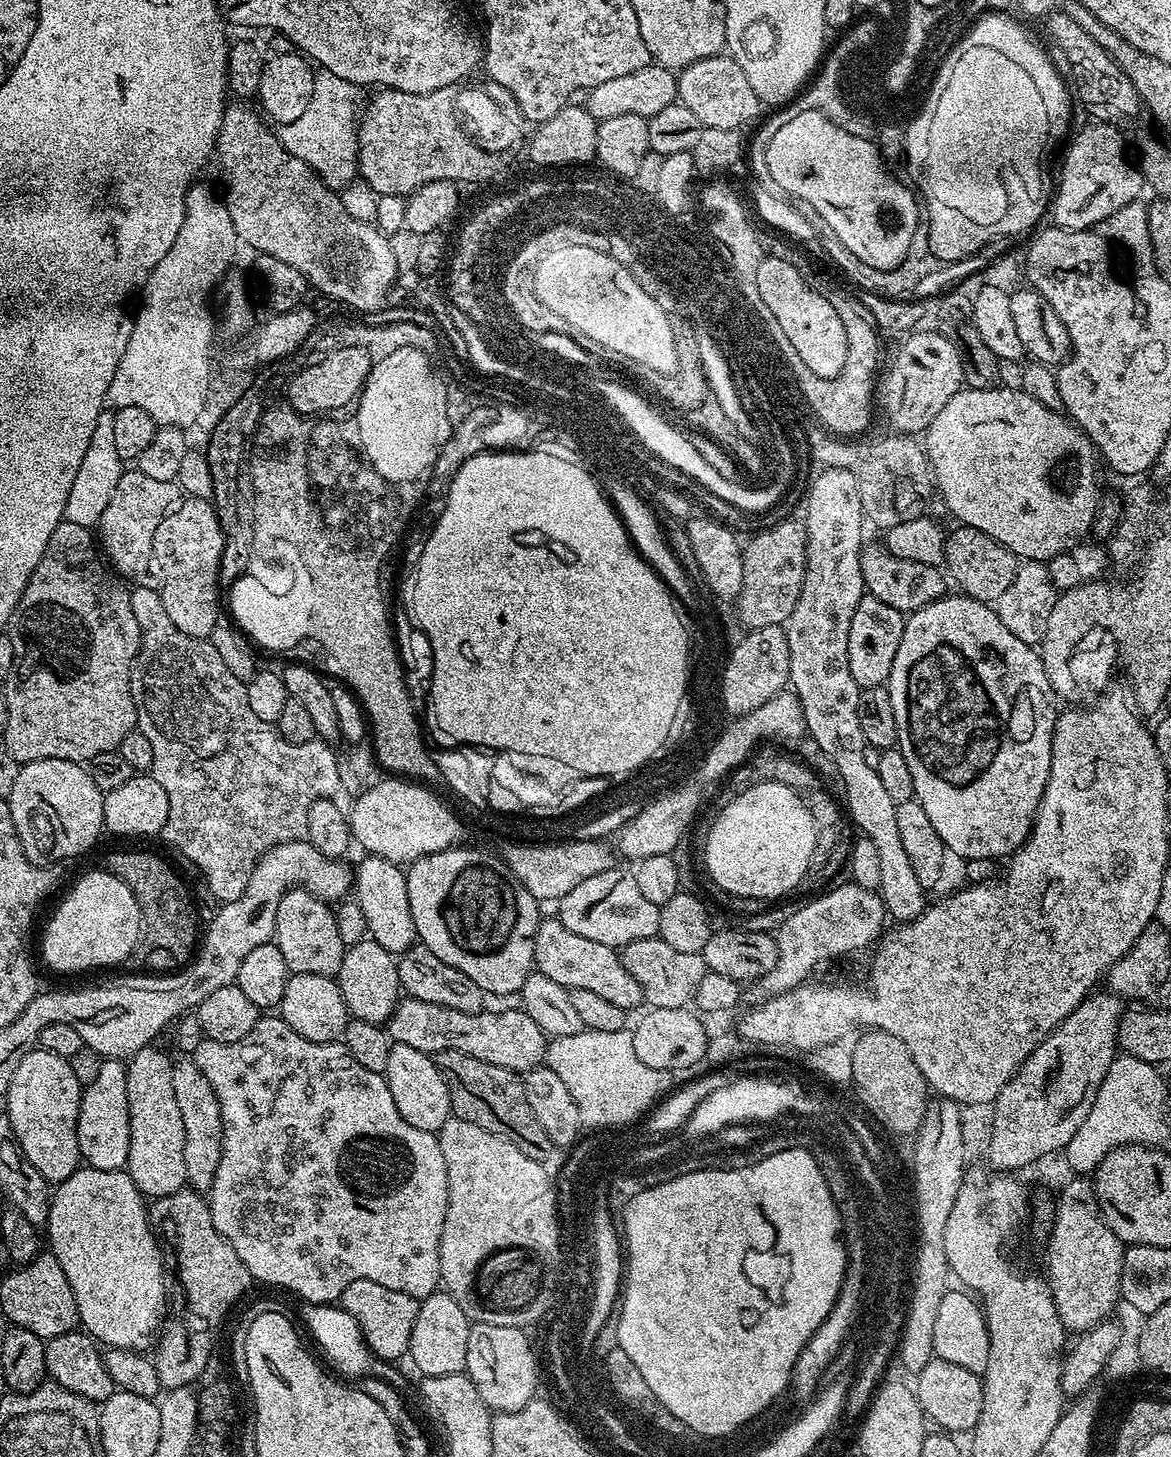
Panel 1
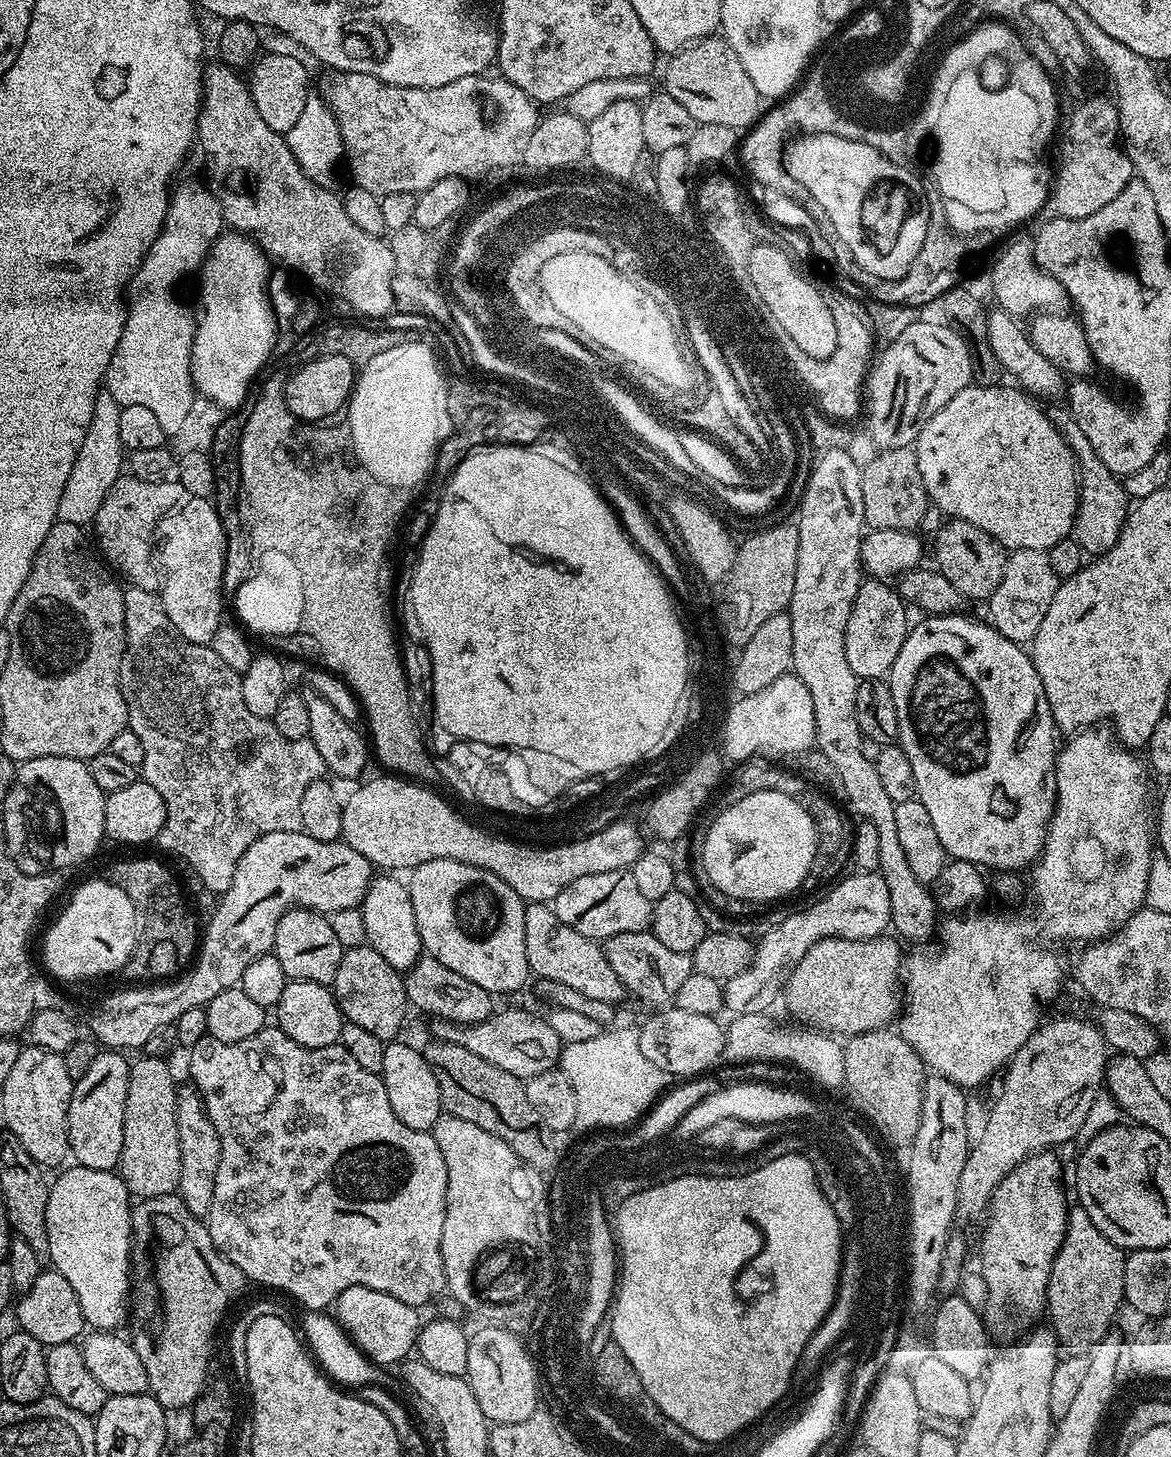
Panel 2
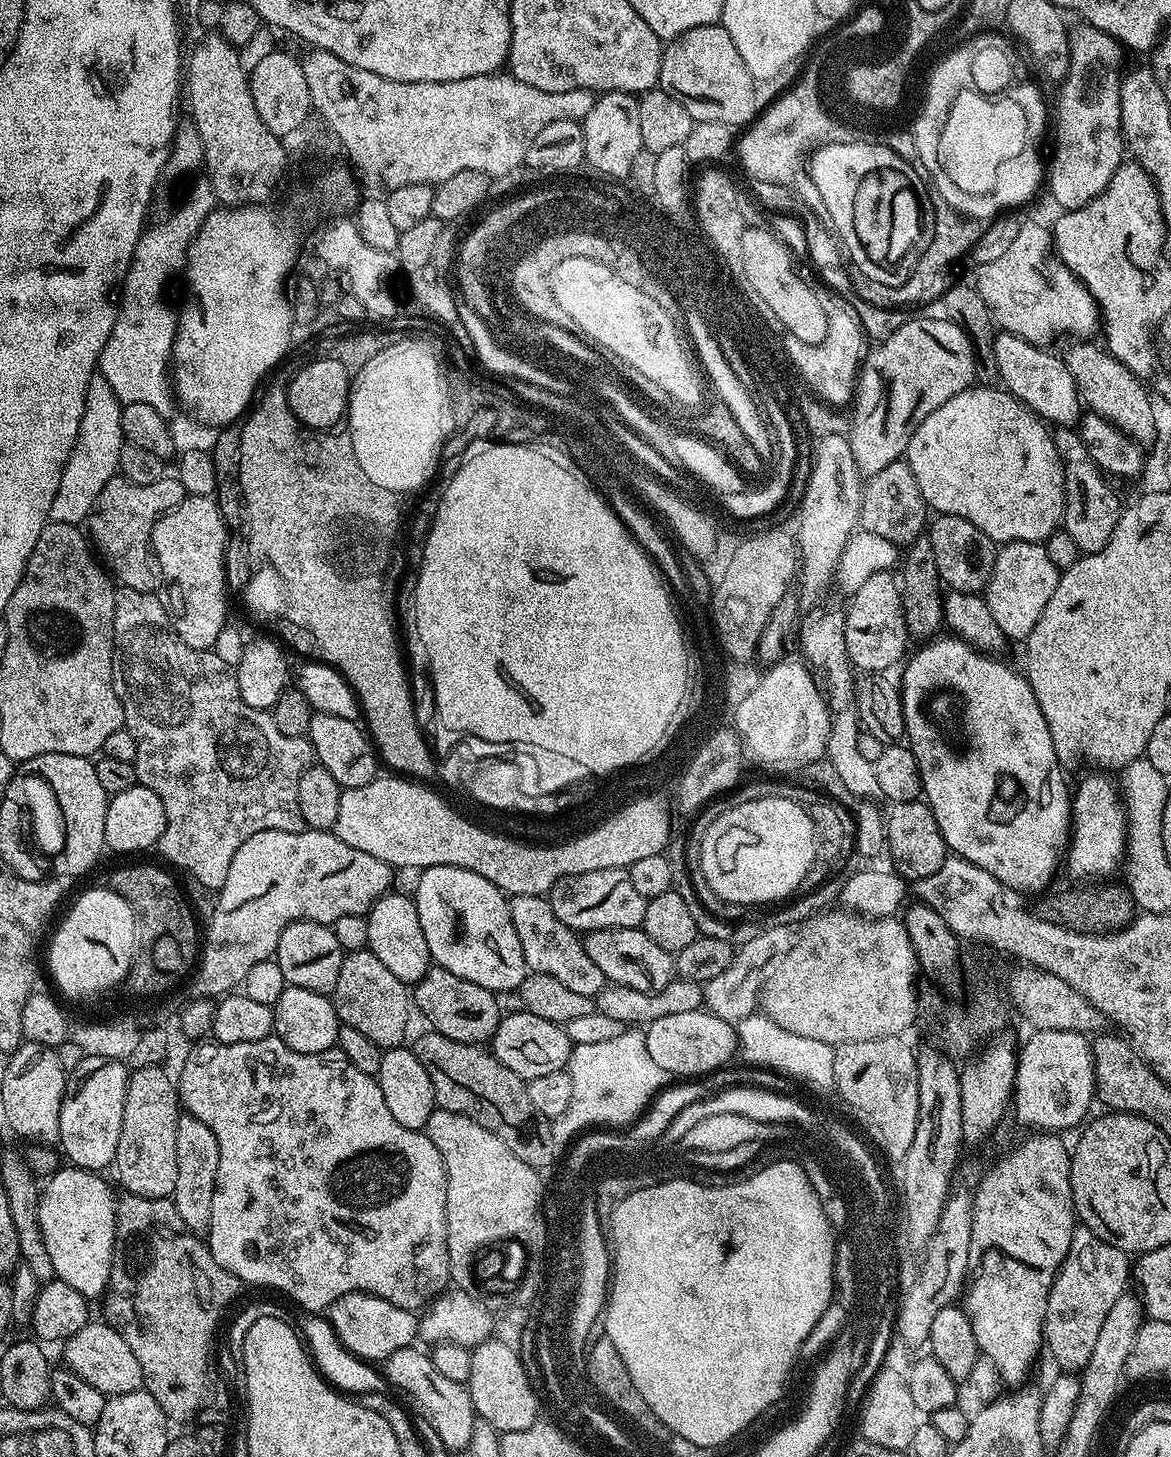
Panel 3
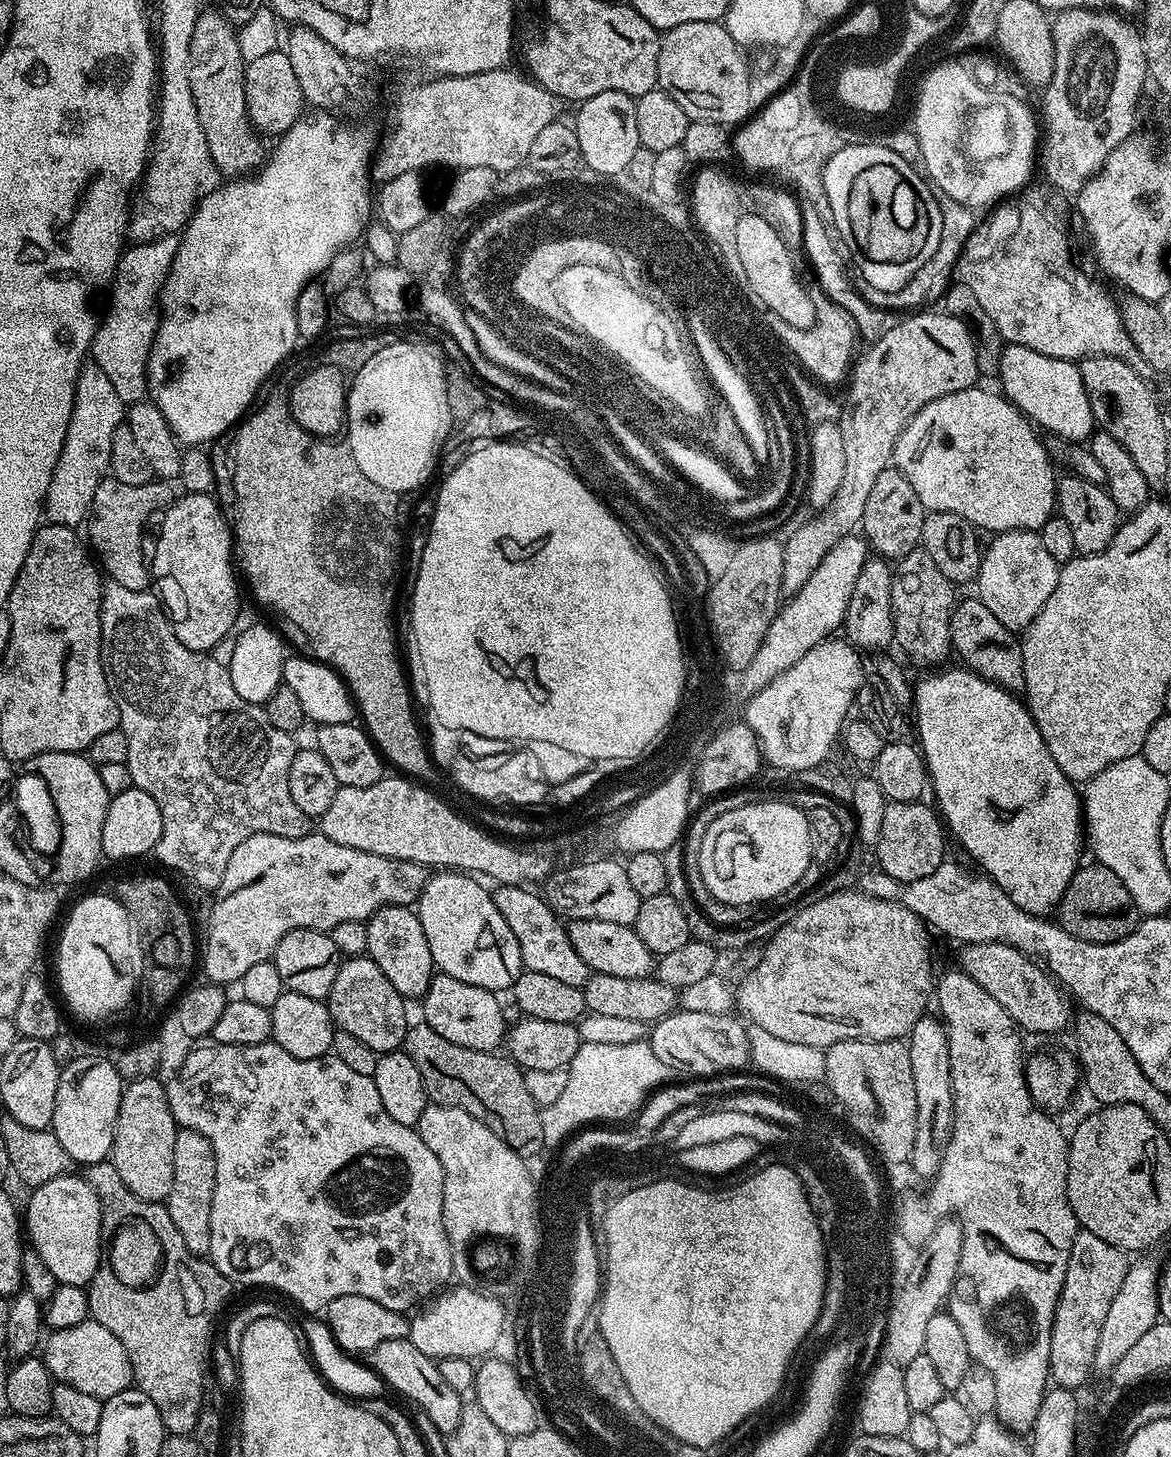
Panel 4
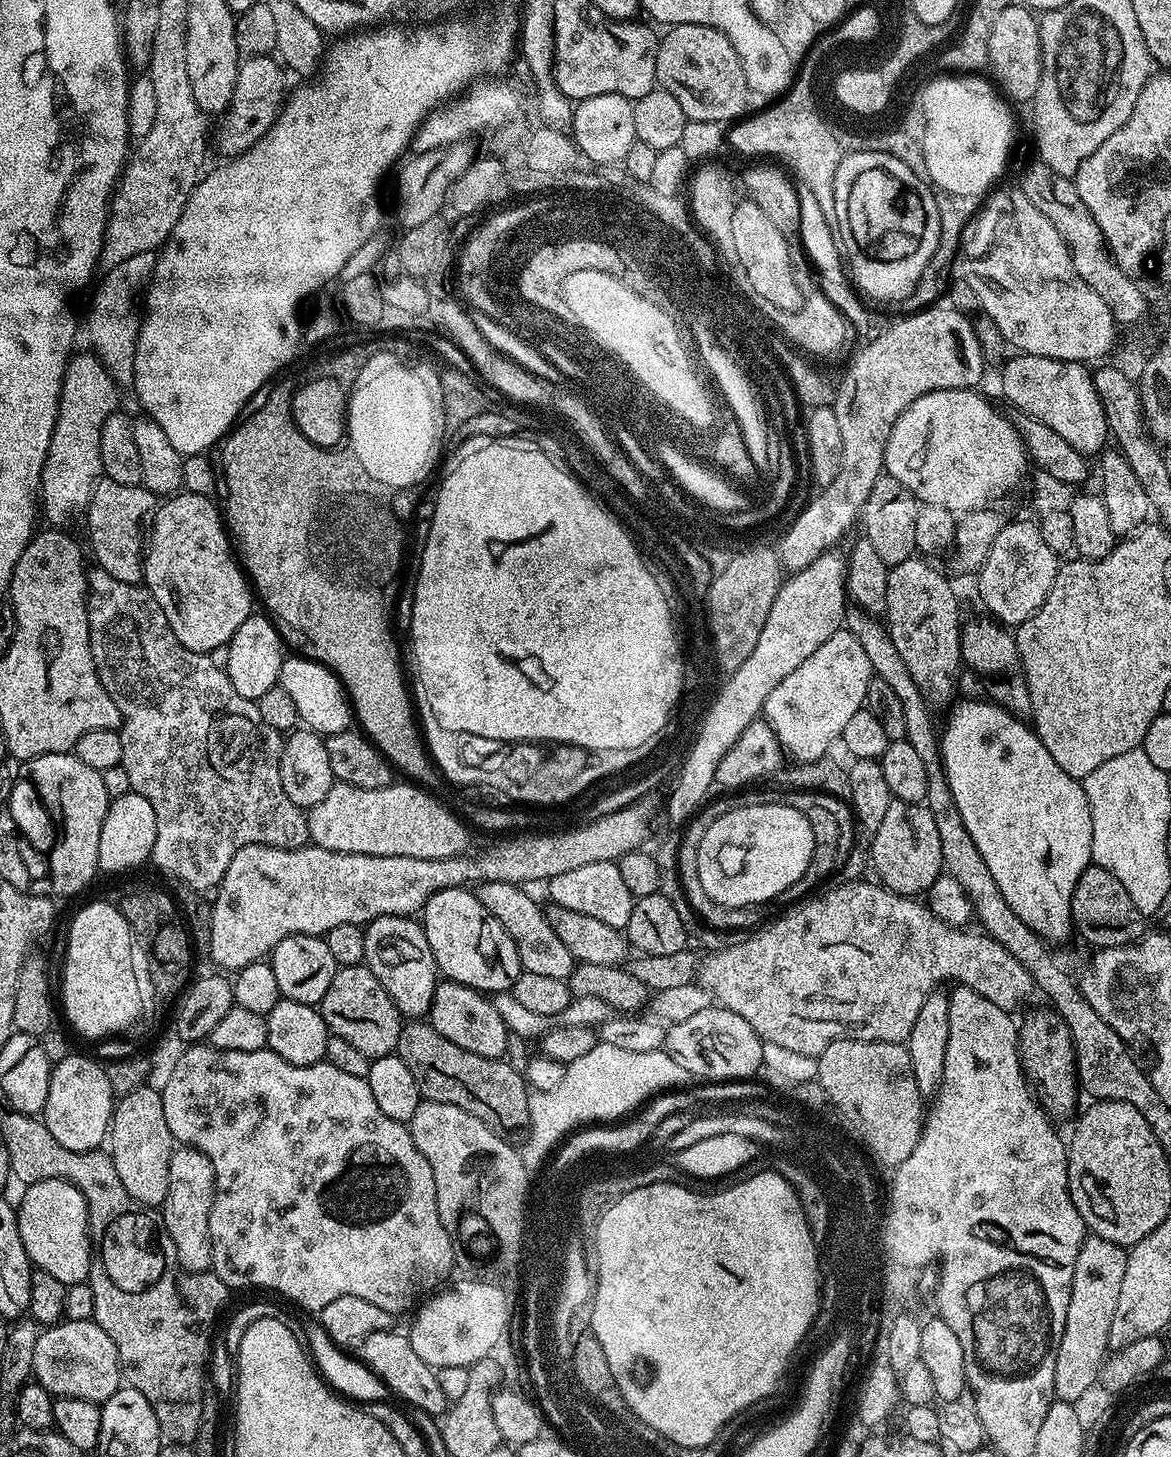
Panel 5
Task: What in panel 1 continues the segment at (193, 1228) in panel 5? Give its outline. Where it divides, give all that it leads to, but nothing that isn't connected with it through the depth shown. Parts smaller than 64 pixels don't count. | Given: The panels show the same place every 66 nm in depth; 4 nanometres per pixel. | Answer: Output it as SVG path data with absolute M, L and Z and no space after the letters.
M180 1058L173 1063L172 1077L174 1078L174 1098L178 1102L178 1110L182 1110L182 1126L186 1130L186 1178L187 1187L192 1191L207 1194L212 1190L214 1174L218 1174L218 1162L222 1158L222 1110L206 1074L197 1066L195 1059Z

